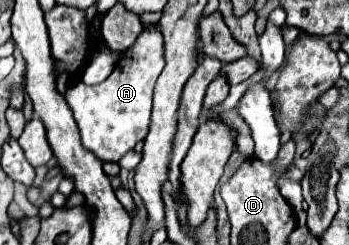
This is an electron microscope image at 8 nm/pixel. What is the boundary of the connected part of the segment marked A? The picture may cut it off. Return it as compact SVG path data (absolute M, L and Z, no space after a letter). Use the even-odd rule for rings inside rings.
M144 24L144 32L138 36L136 44L124 52L112 72L112 76L108 76L108 80L104 80L102 84L96 86L88 86L84 82L78 82L76 86L72 86L66 92L66 102L76 118L76 124L80 128L80 136L82 136L82 144L94 152L100 160L104 162L118 162L128 150L132 150L140 140L146 138L148 128L150 128L150 108L152 108L152 92L154 92L154 84L156 78L160 76L164 68L164 38L160 32L158 24Z

